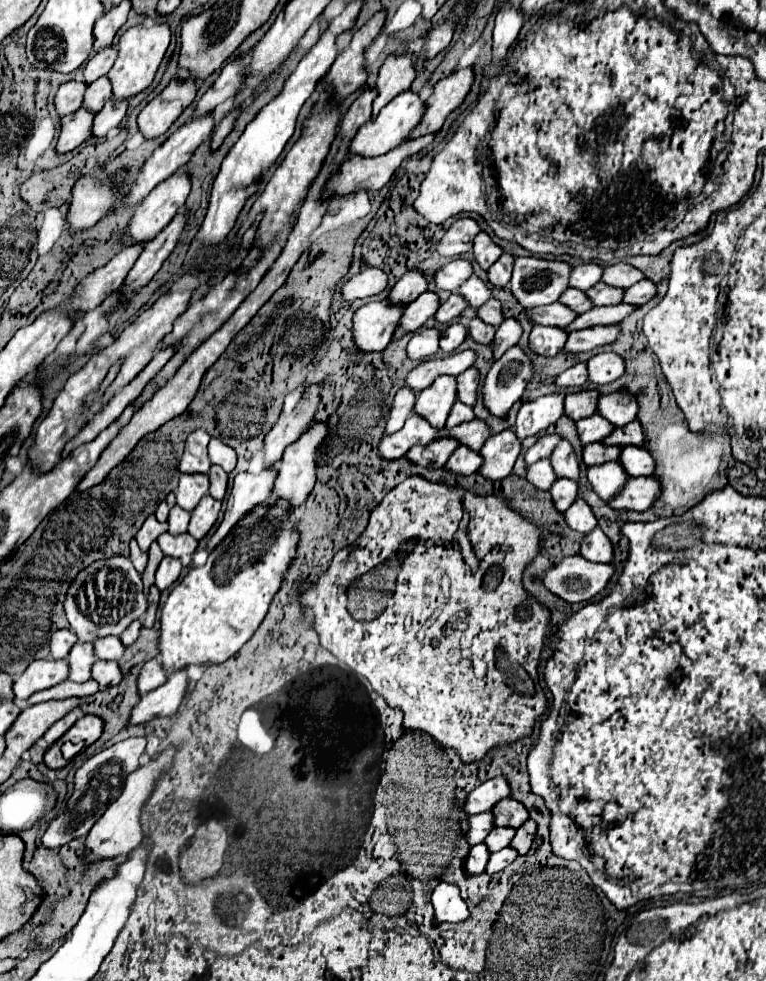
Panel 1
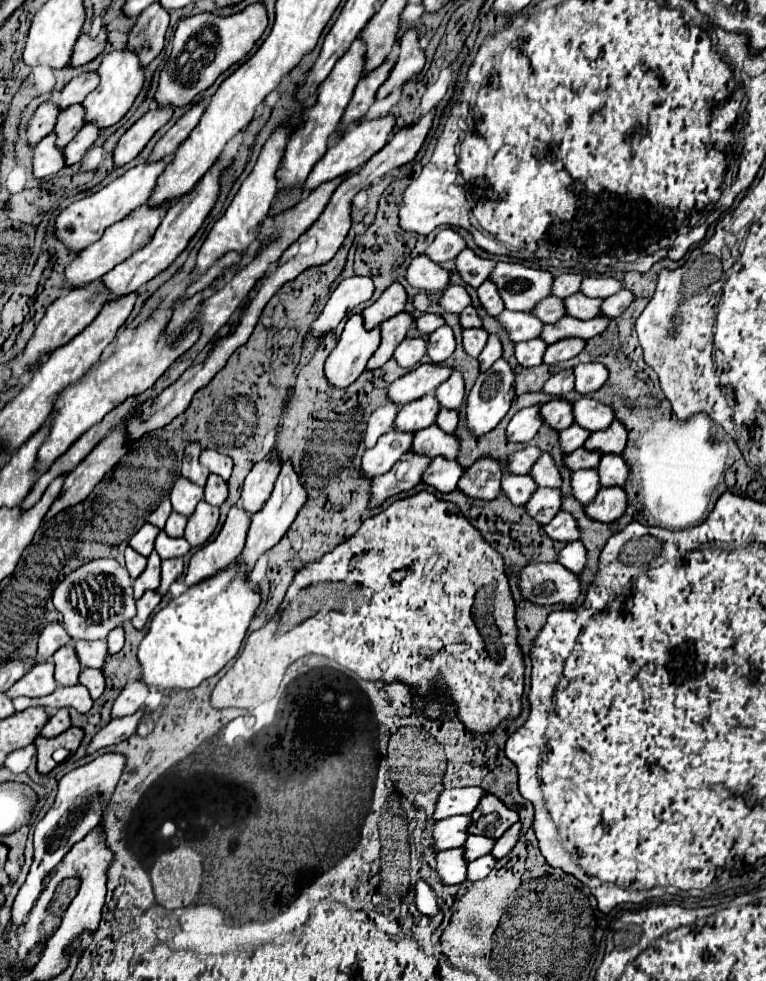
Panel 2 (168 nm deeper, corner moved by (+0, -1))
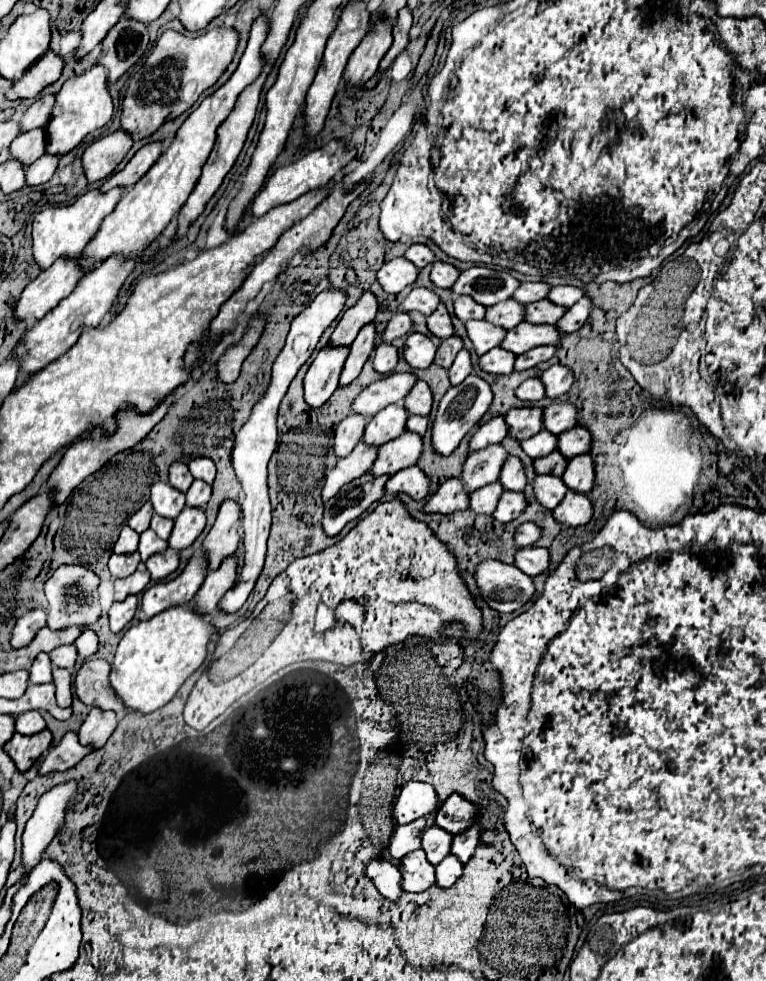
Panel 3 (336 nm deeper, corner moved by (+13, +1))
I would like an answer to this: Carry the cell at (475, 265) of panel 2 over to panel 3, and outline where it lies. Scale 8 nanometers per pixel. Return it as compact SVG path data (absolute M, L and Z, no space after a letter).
M434 261L434 267L432 267L432 273L430 273L430 279L436 287L442 287L442 289L452 289L452 285L456 283L456 279L460 277L460 269L456 269L454 265L450 263L444 263L444 261Z

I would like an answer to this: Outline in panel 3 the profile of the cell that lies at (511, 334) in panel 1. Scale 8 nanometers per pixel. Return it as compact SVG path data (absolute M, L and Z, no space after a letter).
M462 349L452 367L450 367L450 383L452 385L460 385L468 375L472 373L472 359L470 359L470 351L468 349Z

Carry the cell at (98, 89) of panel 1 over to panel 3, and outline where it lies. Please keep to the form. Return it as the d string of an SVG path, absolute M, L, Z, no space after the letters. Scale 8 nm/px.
M36 127L28 133L20 133L12 145L10 145L10 157L20 159L24 165L32 165L38 157L44 155L48 141L46 141L46 129Z

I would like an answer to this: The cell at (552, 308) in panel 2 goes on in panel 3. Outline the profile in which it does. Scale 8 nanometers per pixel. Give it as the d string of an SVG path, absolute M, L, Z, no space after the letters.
M514 299L496 303L486 309L486 319L496 325L504 325L504 329L514 329L518 323L526 319L526 305Z

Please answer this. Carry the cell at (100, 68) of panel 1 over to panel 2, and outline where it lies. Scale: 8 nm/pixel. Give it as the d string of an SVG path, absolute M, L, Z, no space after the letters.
M95 71L93 73L81 73L81 75L73 77L63 87L63 91L59 93L59 99L55 101L55 105L63 111L65 107L81 103L85 99L85 95L89 95L97 87L97 81L99 81L99 75Z

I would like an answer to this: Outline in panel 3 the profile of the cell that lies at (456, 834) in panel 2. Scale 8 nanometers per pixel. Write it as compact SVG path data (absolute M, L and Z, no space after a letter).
M424 817L412 821L408 825L396 825L392 841L390 841L390 847L388 847L392 857L402 859L408 853L420 849L422 847L422 835L424 835L426 829L428 829L428 825L426 825Z

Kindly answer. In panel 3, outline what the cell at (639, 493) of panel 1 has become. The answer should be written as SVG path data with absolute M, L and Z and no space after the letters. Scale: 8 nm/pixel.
M568 491L564 501L552 511L556 521L570 525L570 527L578 527L578 525L586 525L592 519L594 507L592 501L584 495L584 493L576 493L576 491Z

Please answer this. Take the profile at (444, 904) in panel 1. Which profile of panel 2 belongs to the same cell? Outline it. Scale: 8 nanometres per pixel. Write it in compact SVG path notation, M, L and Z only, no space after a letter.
M421 879L413 887L413 903L423 915L437 915L439 913L439 905L437 905L437 897L435 897L433 889Z

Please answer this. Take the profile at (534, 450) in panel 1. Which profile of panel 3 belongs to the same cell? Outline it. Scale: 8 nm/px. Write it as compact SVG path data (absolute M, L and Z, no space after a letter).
M488 445L486 449L474 451L466 459L464 473L460 475L460 479L464 481L464 487L472 493L488 483L498 481L506 459L508 459L508 453L502 445Z

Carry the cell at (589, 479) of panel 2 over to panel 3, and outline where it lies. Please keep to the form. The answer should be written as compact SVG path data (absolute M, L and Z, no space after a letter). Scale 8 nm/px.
M538 475L534 479L534 489L536 489L536 499L546 509L554 509L556 505L560 505L564 495L568 493L568 487L564 485L564 481L556 475Z

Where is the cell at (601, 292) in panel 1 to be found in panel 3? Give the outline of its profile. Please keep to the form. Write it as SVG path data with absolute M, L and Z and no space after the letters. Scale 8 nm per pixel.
M542 299L542 301L536 301L536 303L528 305L528 317L526 317L526 321L556 325L564 313L566 313L564 305L552 305L552 301Z

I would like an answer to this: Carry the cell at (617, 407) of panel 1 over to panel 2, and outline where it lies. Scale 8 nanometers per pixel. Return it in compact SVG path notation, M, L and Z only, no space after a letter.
M581 397L573 403L573 421L579 427L585 427L589 431L601 431L605 427L611 425L611 421L615 419L611 407L589 399L589 397Z

